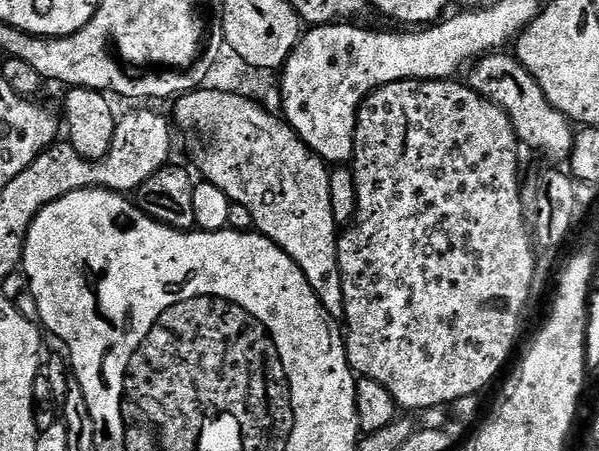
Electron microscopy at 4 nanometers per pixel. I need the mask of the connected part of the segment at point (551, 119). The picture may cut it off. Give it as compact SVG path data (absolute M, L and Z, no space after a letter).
M507 50L488 52L475 61L470 72L470 88L505 110L516 136L519 137L520 145L527 147L528 144L547 160L566 161L570 157L577 135L572 121L561 114L561 110L557 110L549 102L549 98L545 98L541 86L537 86L537 78L533 78L529 70L525 70L518 56Z

